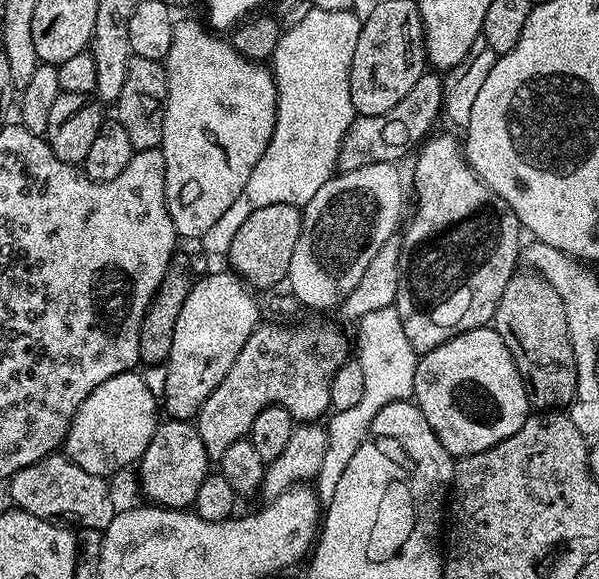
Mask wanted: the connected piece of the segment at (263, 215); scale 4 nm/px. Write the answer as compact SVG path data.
M270 204L250 212L242 228L234 232L234 244L230 244L226 255L231 273L253 291L268 290L283 283L290 272L290 256L294 256L294 244L298 244L302 210L290 204Z

